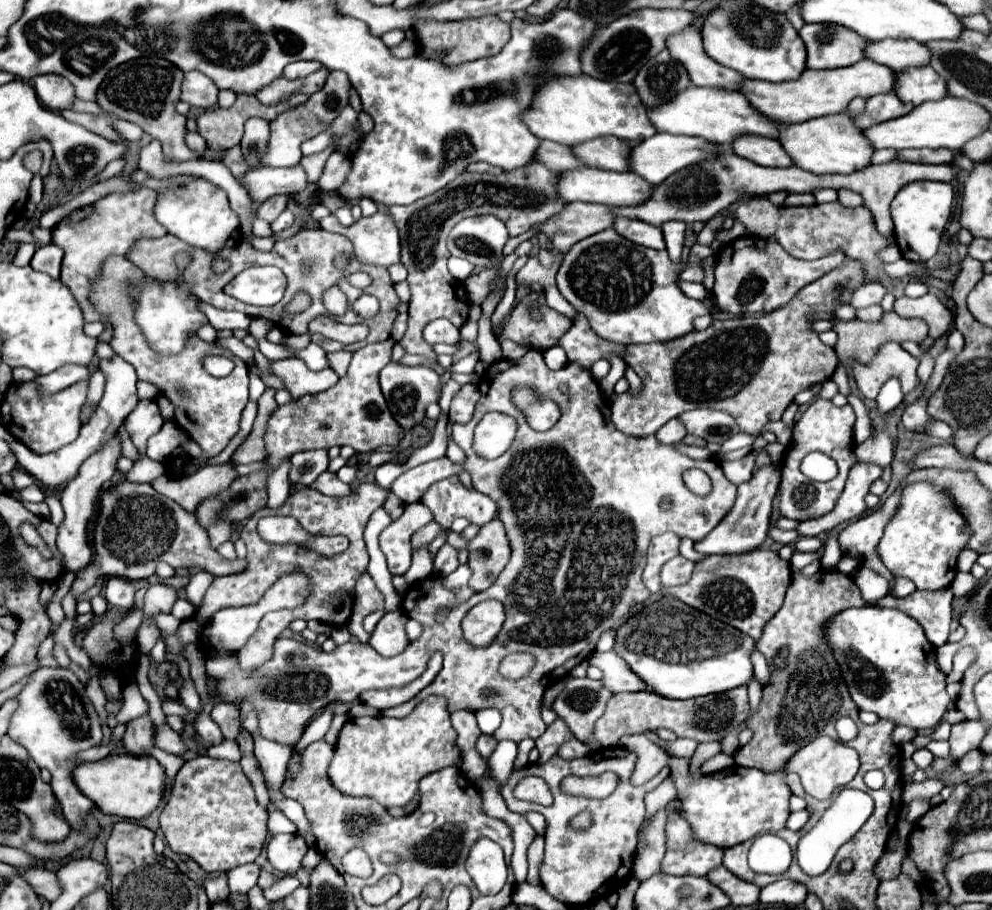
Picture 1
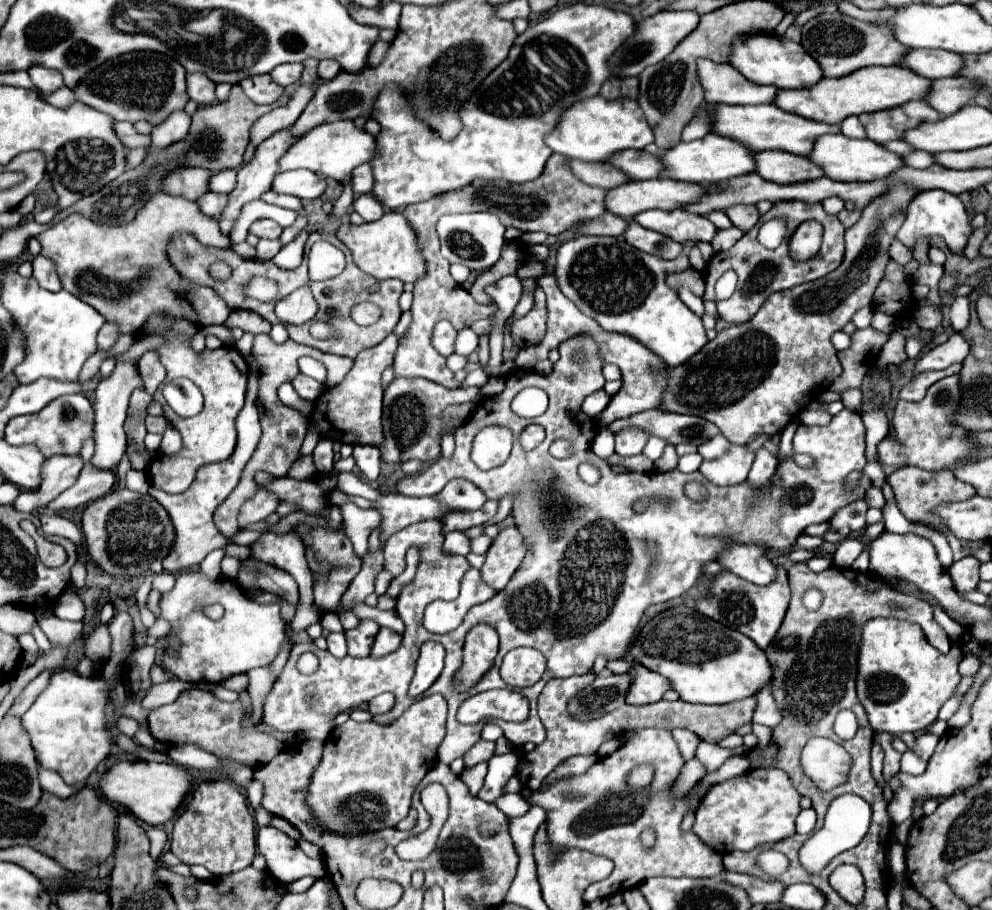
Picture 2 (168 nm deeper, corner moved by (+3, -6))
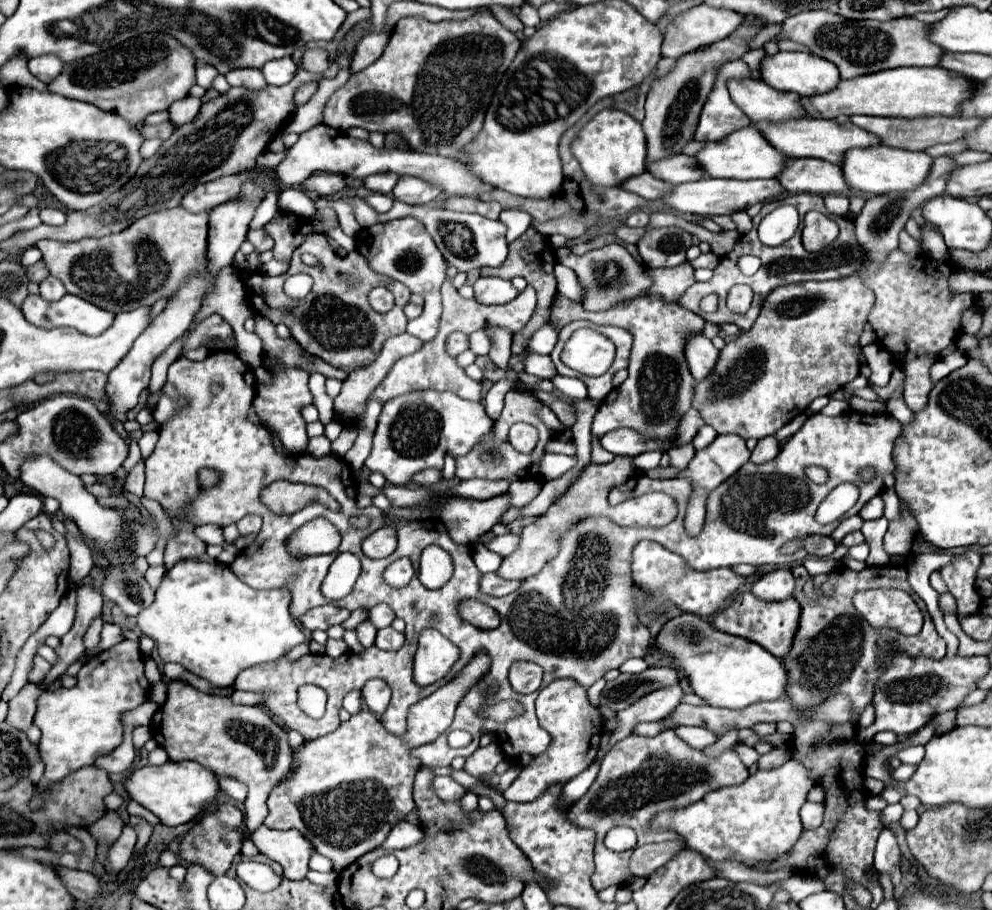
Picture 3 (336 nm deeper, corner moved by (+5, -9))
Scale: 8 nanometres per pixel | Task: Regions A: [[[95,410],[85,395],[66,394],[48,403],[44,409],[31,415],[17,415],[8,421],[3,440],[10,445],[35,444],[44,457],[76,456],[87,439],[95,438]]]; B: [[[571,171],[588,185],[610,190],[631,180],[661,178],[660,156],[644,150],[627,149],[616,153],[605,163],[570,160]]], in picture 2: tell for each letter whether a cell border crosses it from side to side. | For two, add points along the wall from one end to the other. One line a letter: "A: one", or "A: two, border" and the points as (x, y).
A: one
B: two, border (608, 162), (619, 167), (631, 179)

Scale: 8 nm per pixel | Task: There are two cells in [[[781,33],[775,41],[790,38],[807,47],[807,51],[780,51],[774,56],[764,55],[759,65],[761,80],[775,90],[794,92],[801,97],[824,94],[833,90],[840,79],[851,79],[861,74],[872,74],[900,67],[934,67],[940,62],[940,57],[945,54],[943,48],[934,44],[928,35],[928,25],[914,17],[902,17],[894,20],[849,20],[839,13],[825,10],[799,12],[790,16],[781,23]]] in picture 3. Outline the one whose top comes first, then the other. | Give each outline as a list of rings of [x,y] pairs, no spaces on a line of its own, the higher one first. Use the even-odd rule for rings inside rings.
[[[825,10],[799,12],[781,23],[781,33],[775,41],[790,38],[807,47],[809,53],[834,64],[841,79],[856,78],[900,67],[934,67],[945,54],[928,35],[928,25],[914,17],[894,20],[849,20],[839,13]]]
[[[780,51],[774,56],[764,55],[759,65],[761,80],[775,90],[794,92],[801,97],[824,94],[840,82],[839,70],[834,64],[814,56],[809,51]]]

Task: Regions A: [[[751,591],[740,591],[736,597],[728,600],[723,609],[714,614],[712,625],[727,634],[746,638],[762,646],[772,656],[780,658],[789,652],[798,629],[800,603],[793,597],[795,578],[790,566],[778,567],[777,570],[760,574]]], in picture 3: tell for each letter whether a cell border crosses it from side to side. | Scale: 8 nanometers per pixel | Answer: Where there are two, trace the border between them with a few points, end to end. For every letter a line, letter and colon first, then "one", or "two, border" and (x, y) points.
A: two, border (751, 590), (757, 597), (769, 601), (778, 601), (790, 596), (792, 597)

